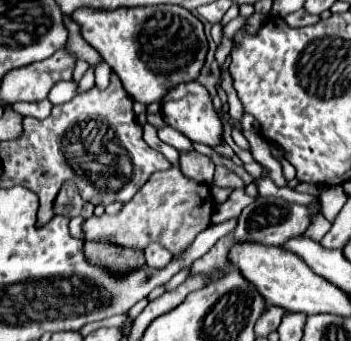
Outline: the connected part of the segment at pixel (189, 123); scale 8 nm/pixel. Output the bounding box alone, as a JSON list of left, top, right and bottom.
[161,81,223,147]

